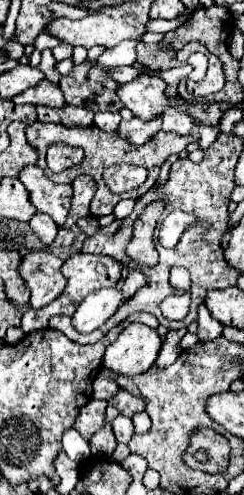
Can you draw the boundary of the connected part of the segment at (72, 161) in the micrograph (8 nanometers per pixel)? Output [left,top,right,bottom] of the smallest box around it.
[46,142,84,174]

